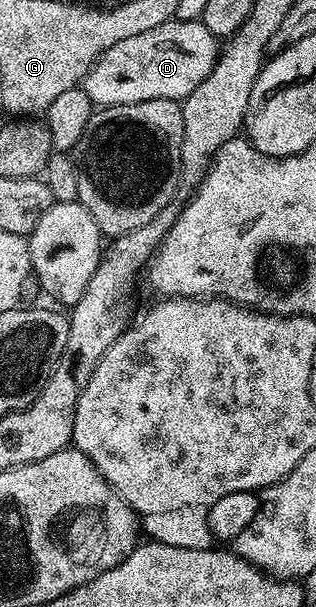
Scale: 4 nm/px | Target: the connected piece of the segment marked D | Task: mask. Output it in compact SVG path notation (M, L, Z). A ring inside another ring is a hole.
M173 17L162 25L154 25L154 29L146 29L146 33L138 33L138 37L126 37L126 41L110 45L110 49L100 55L99 61L84 75L82 89L97 108L121 107L155 99L183 101L187 95L194 93L194 89L198 89L220 58L221 44L216 43L216 35L211 30L216 32L207 22L198 19L182 21Z

